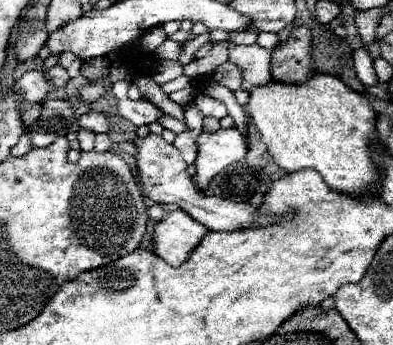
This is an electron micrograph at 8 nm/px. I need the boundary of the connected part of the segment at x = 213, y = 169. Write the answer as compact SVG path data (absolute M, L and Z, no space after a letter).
M217 129L215 133L201 133L197 139L195 181L199 187L207 187L209 181L227 165L241 161L247 155L245 137L233 129Z

